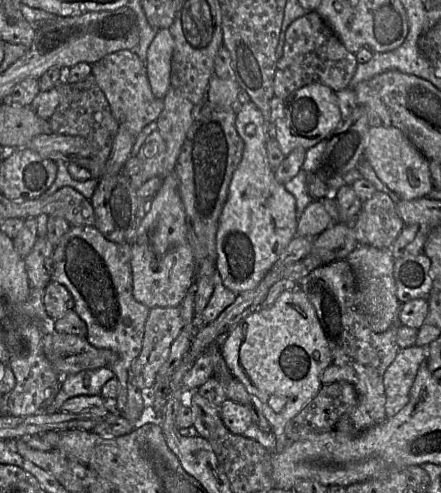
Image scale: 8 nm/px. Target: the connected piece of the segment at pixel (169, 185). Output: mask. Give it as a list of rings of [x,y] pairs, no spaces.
[[[174,170],[167,175],[148,204],[131,246],[134,298],[152,309],[178,307],[195,282],[196,264],[188,241],[186,212],[179,192],[179,178]]]

